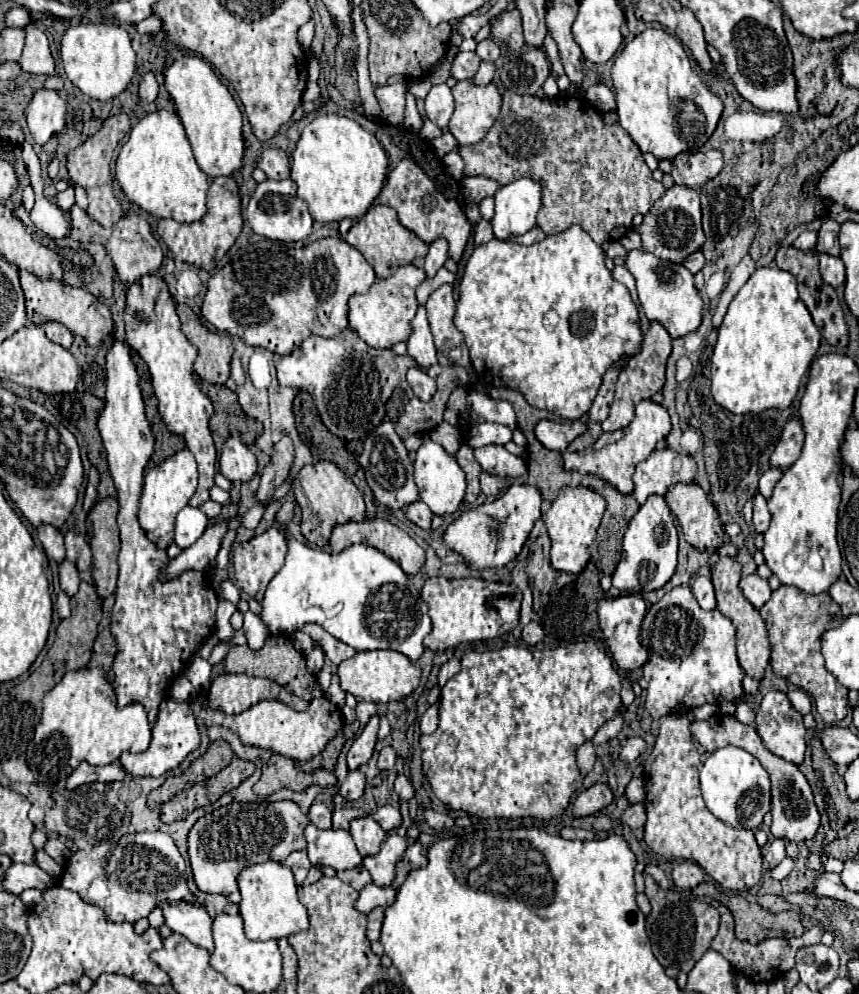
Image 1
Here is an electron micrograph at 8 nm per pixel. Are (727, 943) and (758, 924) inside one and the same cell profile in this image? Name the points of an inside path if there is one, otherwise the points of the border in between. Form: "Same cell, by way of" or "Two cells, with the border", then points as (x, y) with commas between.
Two cells, with the border (729, 911), (733, 915), (734, 933), (739, 940), (757, 945), (767, 938), (785, 937), (789, 939), (796, 937)

